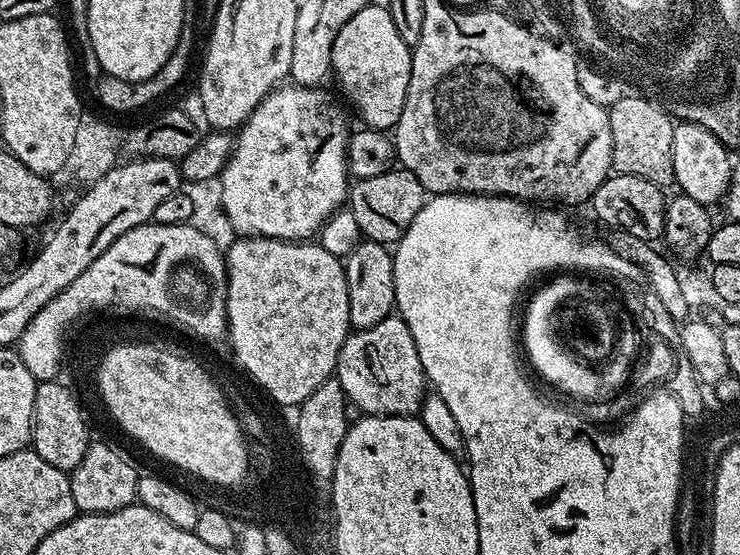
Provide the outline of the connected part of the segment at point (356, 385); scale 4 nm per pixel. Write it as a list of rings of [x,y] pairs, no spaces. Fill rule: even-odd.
[[[399,314],[387,316],[385,320],[378,322],[378,326],[361,328],[349,334],[338,354],[334,378],[342,386],[349,401],[355,407],[357,404],[361,413],[370,416],[416,416],[426,395],[422,358],[418,358],[418,346],[414,346],[414,338]]]

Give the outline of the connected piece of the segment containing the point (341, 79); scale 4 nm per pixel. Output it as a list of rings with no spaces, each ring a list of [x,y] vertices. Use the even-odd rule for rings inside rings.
[[[369,2],[365,8],[358,10],[342,30],[338,30],[338,38],[332,43],[332,72],[334,80],[340,83],[348,100],[360,111],[363,123],[377,130],[395,129],[398,118],[402,114],[402,106],[406,106],[406,90],[410,86],[412,73],[412,48],[402,38],[398,38],[398,30],[394,27],[394,18],[390,18],[387,7]]]

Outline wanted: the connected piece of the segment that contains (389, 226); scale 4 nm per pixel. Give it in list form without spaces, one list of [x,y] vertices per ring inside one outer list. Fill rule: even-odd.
[[[393,166],[386,174],[356,180],[351,185],[346,204],[358,222],[363,239],[385,246],[395,246],[400,243],[406,230],[410,230],[410,222],[418,218],[418,210],[422,210],[425,199],[422,182],[418,182],[418,178],[414,178],[414,174],[410,174],[410,170],[403,166]]]

